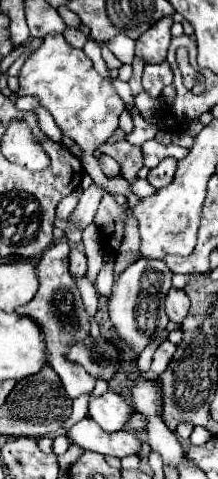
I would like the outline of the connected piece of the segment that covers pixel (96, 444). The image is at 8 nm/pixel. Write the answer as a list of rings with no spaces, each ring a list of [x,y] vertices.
[[[91,417],[81,419],[79,423],[75,423],[67,435],[71,437],[71,441],[87,451],[95,451],[101,455],[111,455],[117,459],[123,459],[127,455],[139,455],[141,451],[141,441],[137,439],[135,433],[129,431],[117,431],[113,435],[101,431],[101,427],[97,427],[97,423],[93,423]]]

